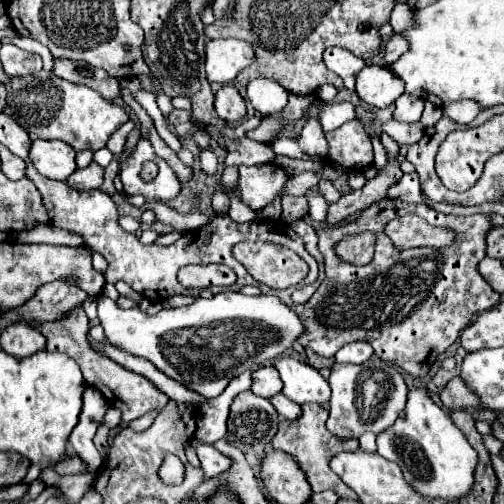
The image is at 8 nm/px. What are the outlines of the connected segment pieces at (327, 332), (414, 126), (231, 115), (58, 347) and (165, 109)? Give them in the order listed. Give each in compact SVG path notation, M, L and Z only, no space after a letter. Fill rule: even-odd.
M386 198L372 204L348 224L318 230L318 248L326 260L326 280L320 284L310 302L294 304L290 296L286 296L286 290L276 292L268 286L260 286L260 290L264 294L284 296L282 300L290 302L290 308L300 314L306 324L306 332L298 342L304 348L332 358L344 344L366 340L372 344L378 358L404 368L412 376L426 376L436 356L456 342L470 320L500 300L500 294L496 294L476 270L478 262L486 256L486 236L492 226L492 218L486 214L454 216L436 212L426 204L408 204ZM404 214L416 214L426 218L430 226L454 230L454 242L444 248L412 248L398 252L392 246L392 240L384 234L384 226L392 218ZM366 230L376 235L372 262L366 266L352 266L340 260L334 252L340 238Z
M392 119L382 125L382 130L401 146L409 146L422 138L425 128L420 121L405 123Z
M222 86L216 92L214 106L216 106L218 116L228 124L236 124L246 116L246 102L234 86Z
M82 308L74 310L64 320L32 324L32 326L38 328L46 336L46 340L48 340L46 350L64 352L64 354L68 354L68 356L72 356L76 360L76 364L82 370L82 376L84 376L86 384L90 384L96 390L100 390L104 394L104 398L108 400L108 404L122 412L122 420L126 424L136 420L136 418L140 418L140 416L144 416L150 410L160 410L160 408L164 408L168 404L168 396L162 394L160 390L156 390L156 386L152 386L146 378L140 378L138 374L132 374L130 370L118 366L116 362L112 362L106 356L102 356L96 350L92 350L92 346L88 342L88 330L90 330L88 328L88 318L86 318Z
M152 78L152 80L154 80L154 86L157 90L156 97L158 107L163 116L167 118L170 112L174 109L174 106L172 105L171 99L164 94L161 84L158 84L158 80L156 80L156 78Z

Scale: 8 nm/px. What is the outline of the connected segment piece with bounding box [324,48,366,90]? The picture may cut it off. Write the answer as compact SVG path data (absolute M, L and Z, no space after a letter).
M328 48L324 52L324 62L332 72L336 72L344 80L344 86L348 90L354 90L356 76L366 66L362 58L354 56L350 50L344 50L344 48Z

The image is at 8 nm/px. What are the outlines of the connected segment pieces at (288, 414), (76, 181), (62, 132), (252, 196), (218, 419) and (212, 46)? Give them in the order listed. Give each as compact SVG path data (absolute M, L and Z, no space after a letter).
M276 394L274 398L270 398L270 402L272 402L274 408L278 410L278 414L280 414L282 418L286 418L286 420L296 420L296 418L302 414L300 406L298 406L296 402L288 400L284 394Z
M92 162L88 168L76 170L66 184L70 184L72 188L100 188L102 186L102 174L104 168L100 168L96 162Z
M38 72L26 78L12 78L6 98L14 120L36 138L60 138L74 150L100 150L106 140L116 132L128 114L114 102L102 98L96 90L84 84L72 84L54 76L52 72Z
M274 162L238 166L238 170L240 175L237 190L241 201L254 210L262 210L262 206L268 206L282 192L288 180L288 172L280 166L274 166Z
M246 370L240 376L232 378L228 388L220 396L216 396L200 406L198 418L196 418L197 429L194 434L198 442L214 444L216 440L226 436L226 420L228 420L230 404L236 398L236 394L240 394L242 390L248 390L248 388L250 388L250 372Z
M212 40L206 44L208 82L226 84L254 62L252 46L244 40Z

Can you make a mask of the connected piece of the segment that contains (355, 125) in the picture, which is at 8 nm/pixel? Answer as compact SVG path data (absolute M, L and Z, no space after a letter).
M360 120L346 122L338 130L326 134L330 144L330 158L328 162L336 162L350 170L362 170L364 166L372 164L372 142L364 132Z

